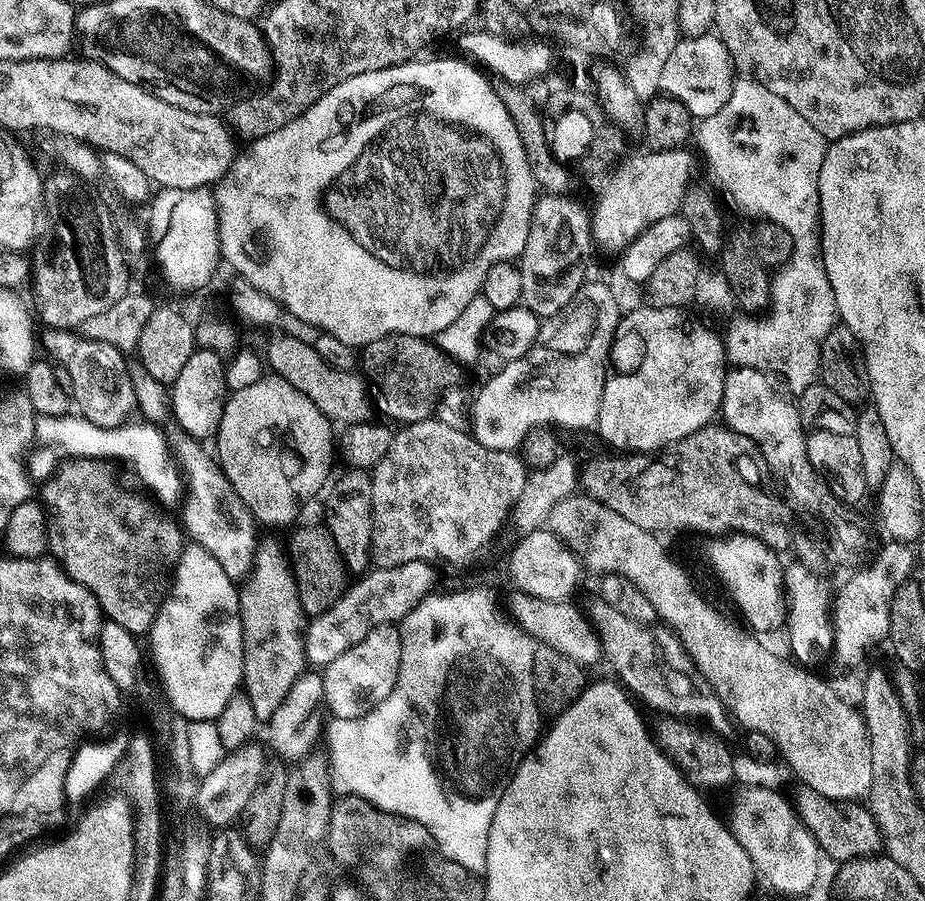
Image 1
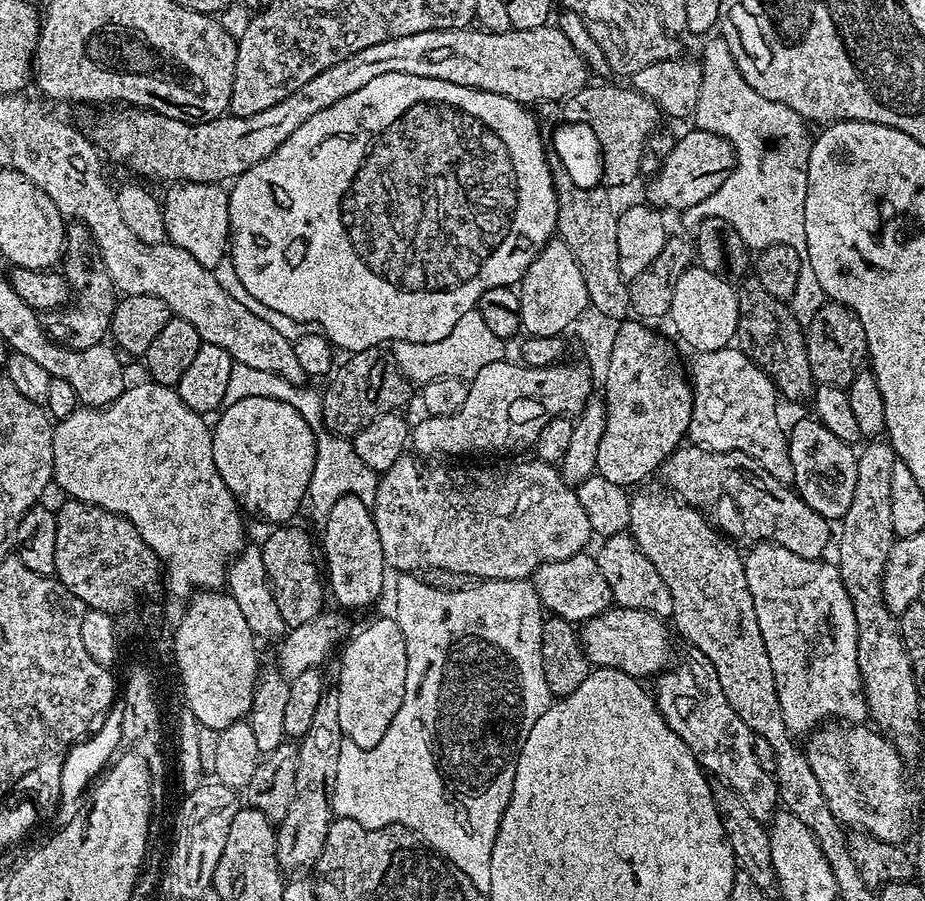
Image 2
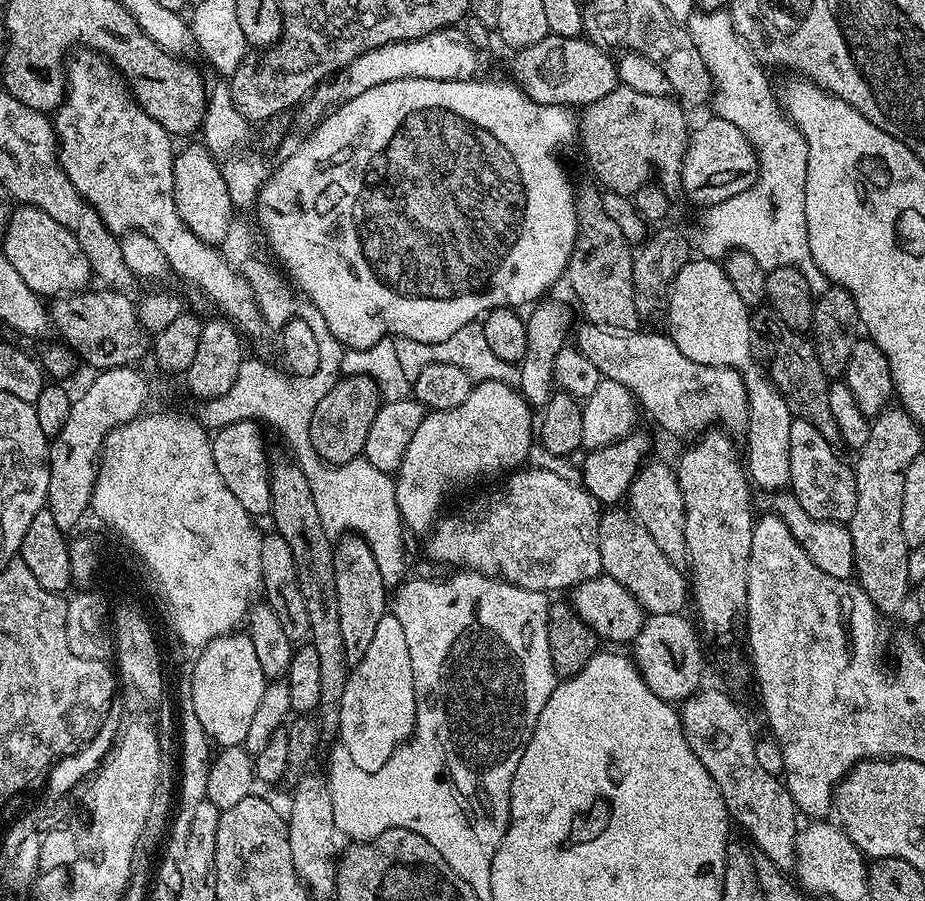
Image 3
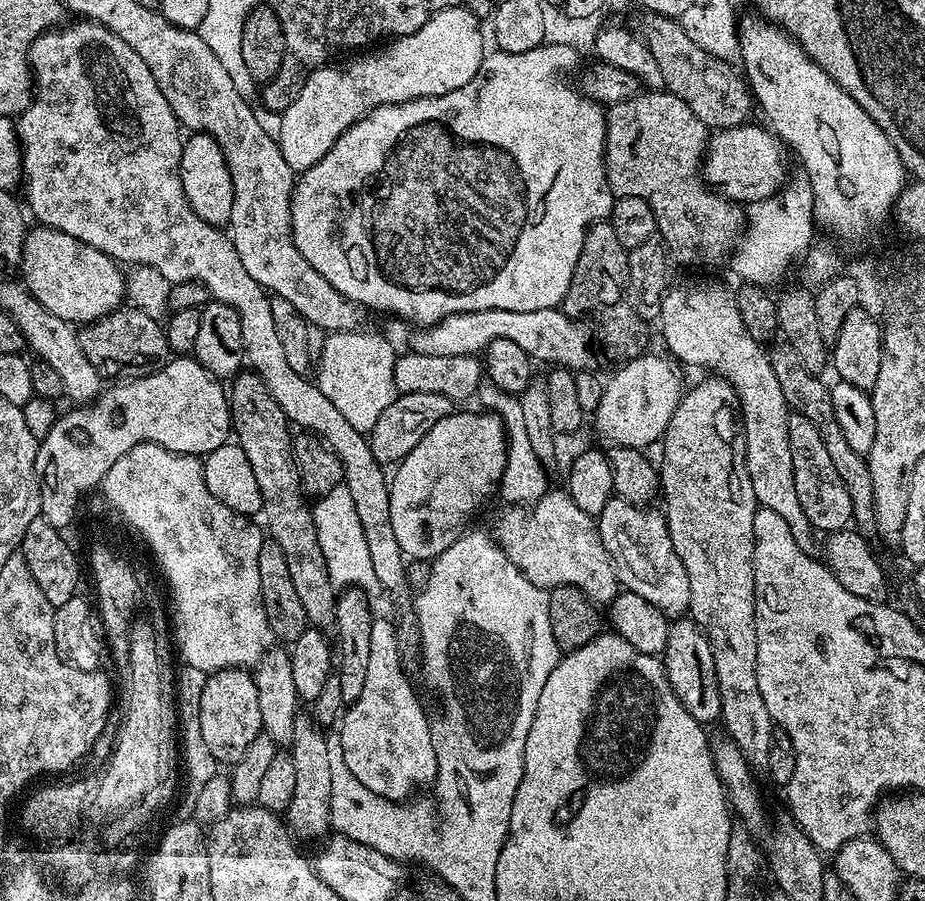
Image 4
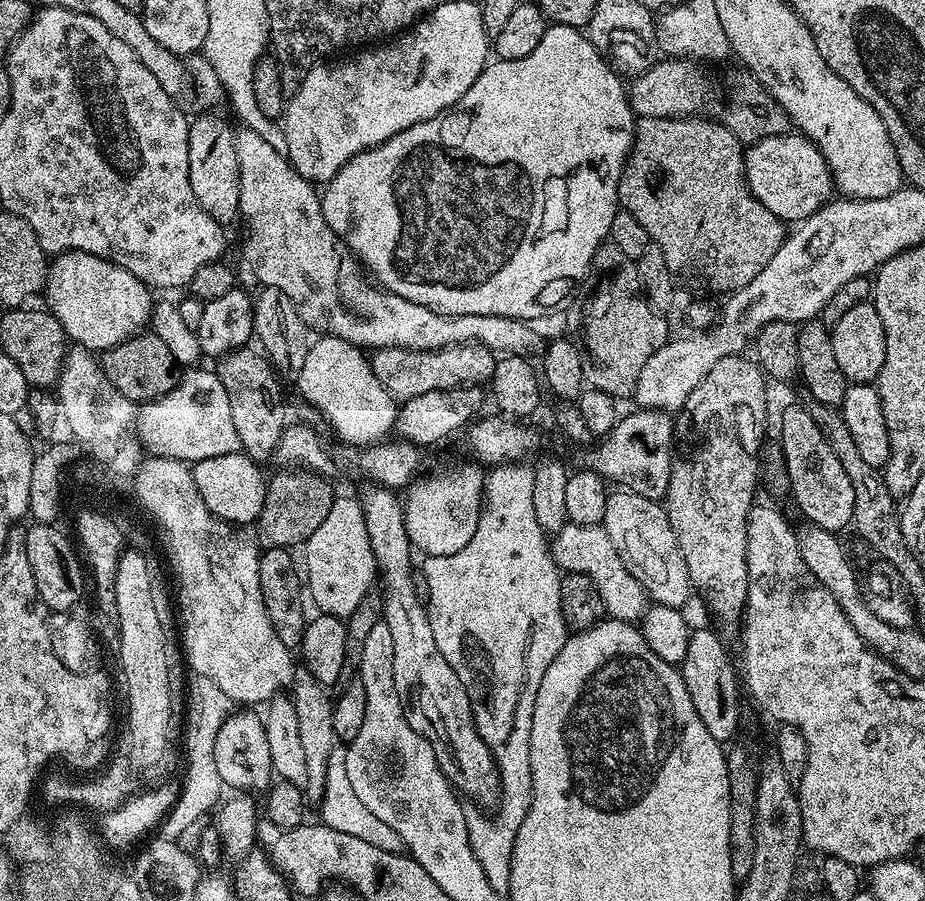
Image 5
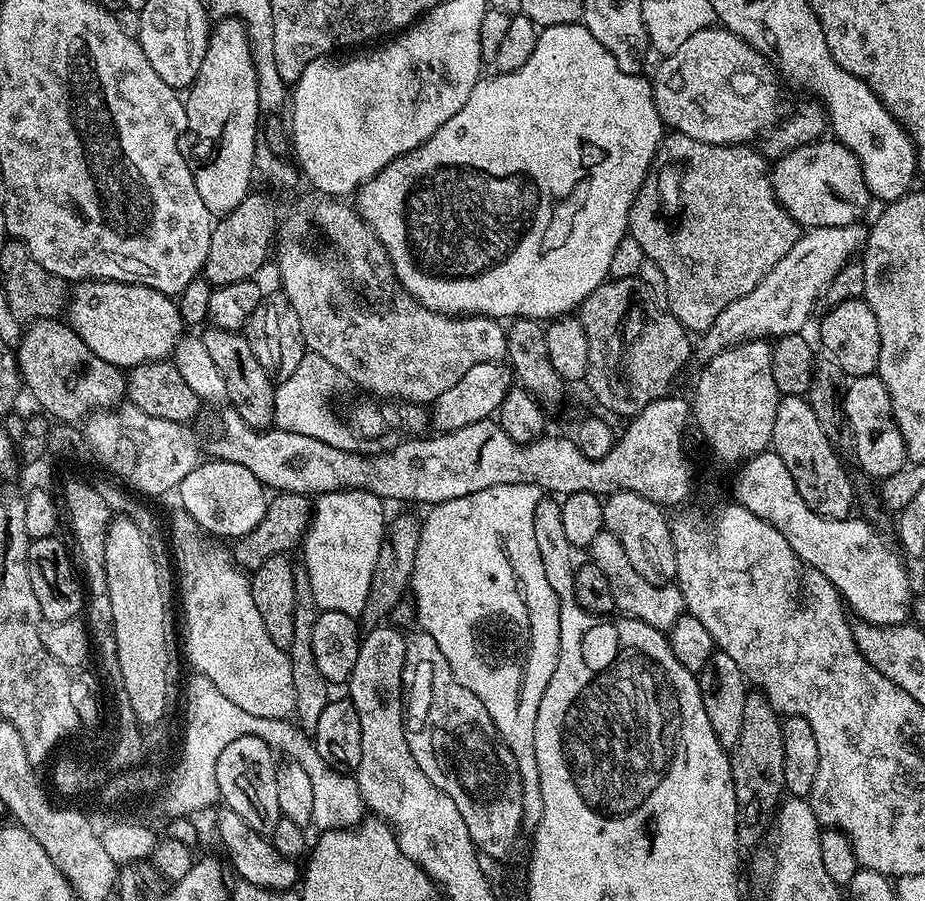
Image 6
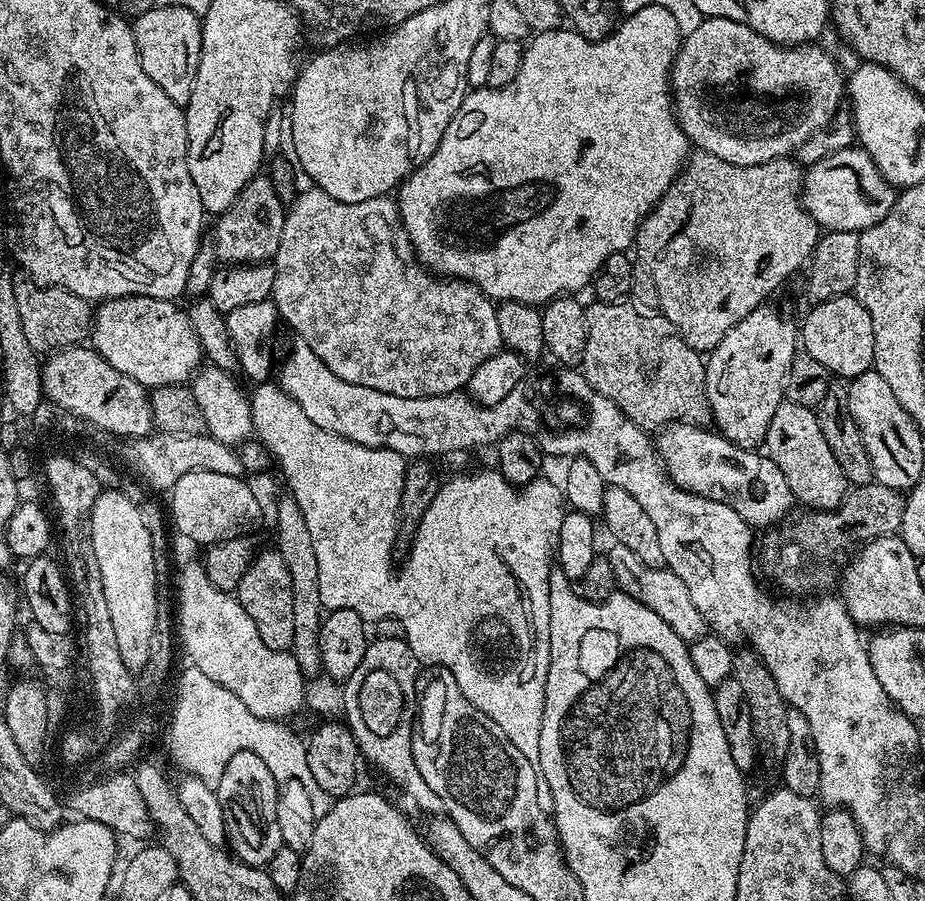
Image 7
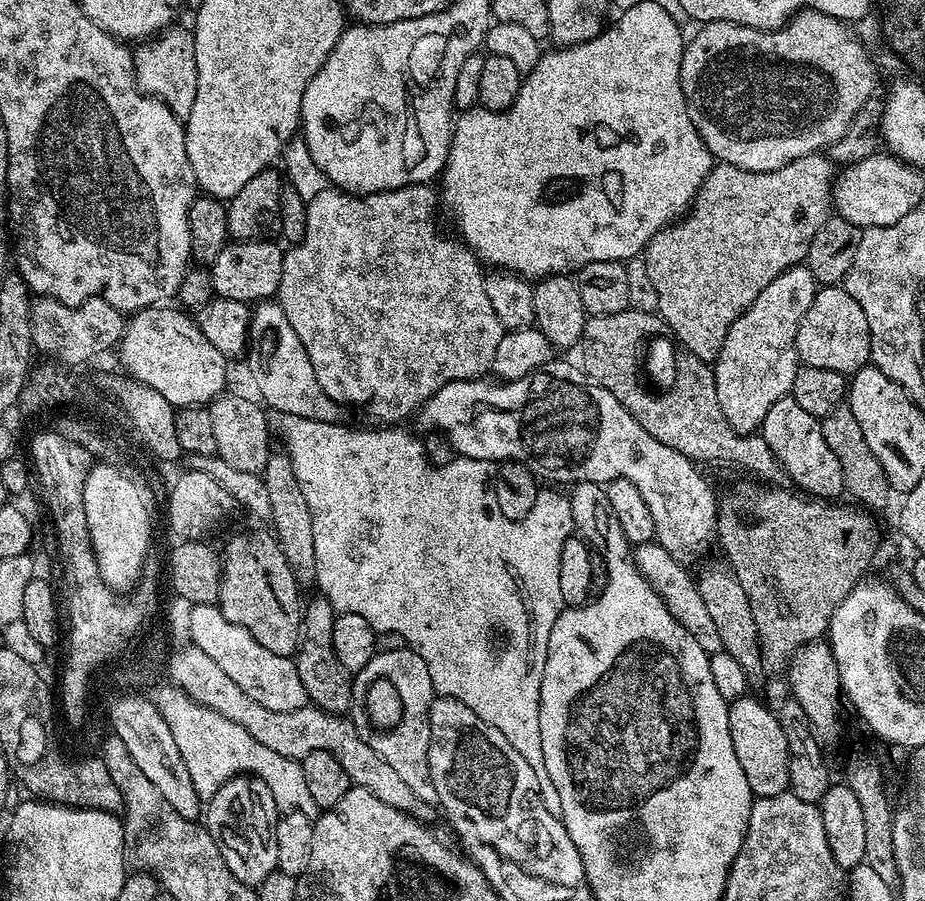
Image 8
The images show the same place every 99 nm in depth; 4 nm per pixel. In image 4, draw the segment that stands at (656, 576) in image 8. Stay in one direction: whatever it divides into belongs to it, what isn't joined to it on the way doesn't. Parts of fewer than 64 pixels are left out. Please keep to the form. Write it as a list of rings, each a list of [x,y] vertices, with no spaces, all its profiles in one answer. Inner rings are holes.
[[[549,490],[527,511],[520,506],[512,506],[509,509],[509,512],[504,512],[500,516],[500,521],[496,524],[496,532],[494,531],[494,539],[510,558],[510,562],[514,562],[514,566],[518,566],[518,570],[522,570],[522,574],[526,574],[526,578],[530,578],[530,582],[534,582],[534,586],[545,590],[551,590],[558,586],[574,586],[578,590],[582,590],[586,594],[586,598],[597,606],[611,604],[612,599],[622,588],[620,580],[616,576],[616,567],[612,565],[612,559],[606,546],[602,546],[597,521],[588,516],[586,510],[578,510],[578,506],[574,506],[574,498],[570,498],[568,491]]]

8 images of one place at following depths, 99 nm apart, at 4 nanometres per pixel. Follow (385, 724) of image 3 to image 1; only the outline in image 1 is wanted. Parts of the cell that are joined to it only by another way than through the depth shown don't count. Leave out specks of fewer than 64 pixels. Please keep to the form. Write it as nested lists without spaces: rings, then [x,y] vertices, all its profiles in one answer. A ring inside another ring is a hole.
[[[395,623],[372,629],[366,638],[352,645],[344,654],[324,665],[324,702],[335,718],[357,720],[383,702],[398,682],[398,666],[402,662],[402,638]]]

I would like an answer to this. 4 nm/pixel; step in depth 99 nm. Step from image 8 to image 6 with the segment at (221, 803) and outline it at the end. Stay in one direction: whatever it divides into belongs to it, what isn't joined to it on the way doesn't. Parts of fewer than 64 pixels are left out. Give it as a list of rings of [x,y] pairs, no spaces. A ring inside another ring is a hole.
[[[239,736],[234,738],[218,754],[216,781],[223,803],[242,818],[254,831],[271,834],[274,826],[282,819],[278,806],[278,782],[276,781],[277,761],[272,761],[273,745],[267,744],[257,736]]]

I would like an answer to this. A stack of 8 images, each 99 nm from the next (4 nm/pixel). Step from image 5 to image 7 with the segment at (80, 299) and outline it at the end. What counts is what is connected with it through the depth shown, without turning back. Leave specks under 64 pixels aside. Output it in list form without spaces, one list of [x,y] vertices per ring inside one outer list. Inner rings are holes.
[[[123,296],[103,301],[95,309],[94,327],[90,333],[96,353],[106,358],[106,362],[110,362],[114,370],[118,370],[123,376],[134,378],[134,382],[143,384],[149,390],[191,381],[201,367],[202,353],[198,338],[194,334],[194,326],[190,326],[187,311],[178,305],[179,303],[170,300],[145,296]]]

